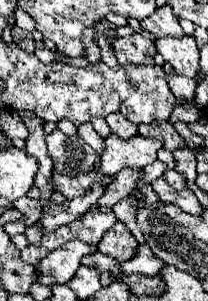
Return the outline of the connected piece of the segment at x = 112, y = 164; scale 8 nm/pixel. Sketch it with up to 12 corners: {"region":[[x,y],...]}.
{"region":[[135,134],[107,136],[99,172],[145,168],[157,160],[161,140]]}

